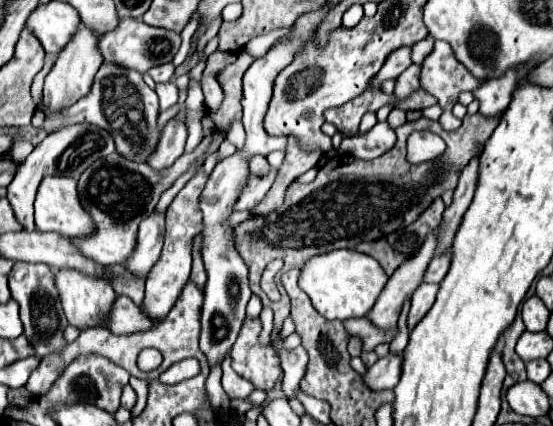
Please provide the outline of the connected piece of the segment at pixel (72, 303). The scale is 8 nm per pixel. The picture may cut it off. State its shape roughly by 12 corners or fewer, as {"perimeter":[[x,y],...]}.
{"perimeter":[[74,268],[54,272],[72,326],[108,316],[116,294],[108,280]]}

